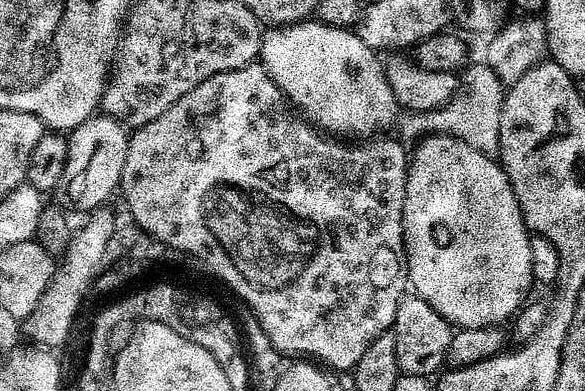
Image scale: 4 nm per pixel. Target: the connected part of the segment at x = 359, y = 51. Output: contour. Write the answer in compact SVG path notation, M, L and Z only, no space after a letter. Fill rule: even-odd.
M318 21L292 23L289 27L271 29L263 36L262 66L273 77L292 104L310 122L335 137L367 137L382 132L401 115L397 97L387 79L385 63L372 47L361 41L358 33L330 27Z

